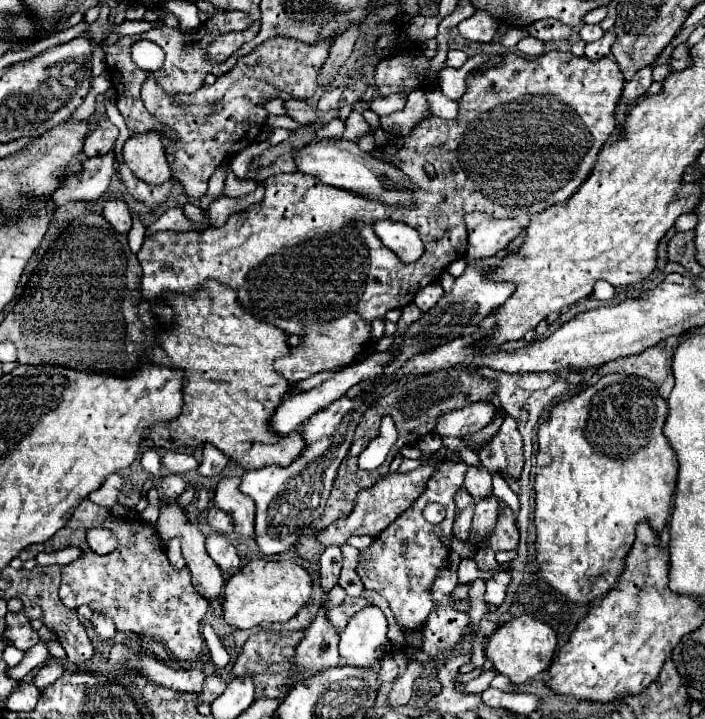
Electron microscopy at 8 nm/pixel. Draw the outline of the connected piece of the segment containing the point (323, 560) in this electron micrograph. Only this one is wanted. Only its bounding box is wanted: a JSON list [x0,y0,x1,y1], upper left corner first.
[320,545,342,591]

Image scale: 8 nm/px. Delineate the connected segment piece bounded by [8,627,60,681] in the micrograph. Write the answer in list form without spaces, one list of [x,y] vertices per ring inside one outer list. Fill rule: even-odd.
[[[48,627],[38,629],[38,637],[40,637],[40,641],[38,641],[34,647],[30,647],[30,649],[26,651],[22,663],[20,663],[18,667],[14,667],[14,669],[8,669],[8,675],[10,675],[10,677],[14,677],[14,679],[20,681],[20,679],[24,679],[32,669],[42,667],[42,665],[50,659],[48,641],[60,643],[60,639],[56,639],[56,637],[52,635],[52,631],[48,631]]]

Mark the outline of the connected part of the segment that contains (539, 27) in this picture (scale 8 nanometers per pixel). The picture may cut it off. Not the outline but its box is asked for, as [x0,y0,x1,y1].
[528,19,570,41]

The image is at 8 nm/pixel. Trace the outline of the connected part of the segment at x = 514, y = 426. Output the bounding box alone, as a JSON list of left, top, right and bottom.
[478,415,524,479]

